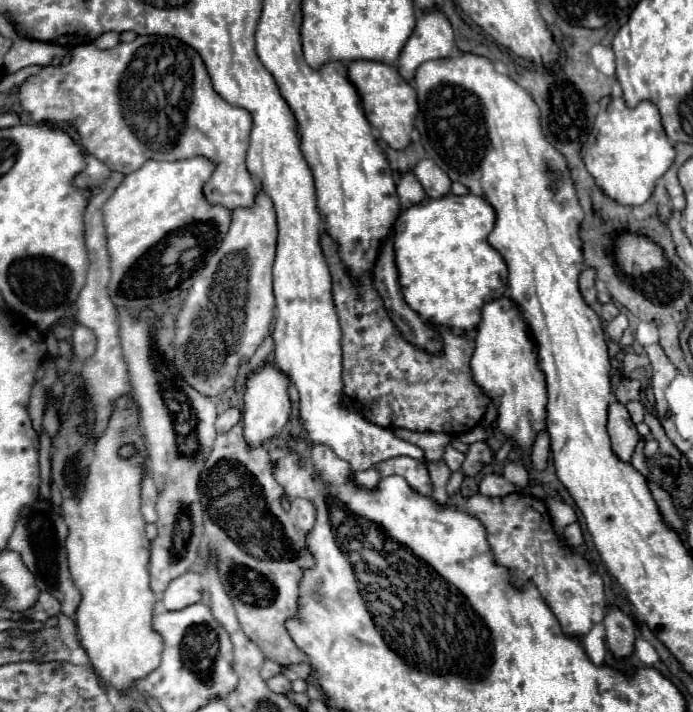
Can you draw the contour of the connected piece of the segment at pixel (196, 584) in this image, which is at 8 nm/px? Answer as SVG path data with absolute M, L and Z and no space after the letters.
M184 573L182 577L176 577L168 589L162 595L162 605L166 611L178 611L192 603L198 603L202 599L202 579L200 573Z

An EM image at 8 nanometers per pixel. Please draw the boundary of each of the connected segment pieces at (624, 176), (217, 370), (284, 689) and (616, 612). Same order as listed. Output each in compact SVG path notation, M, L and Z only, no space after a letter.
M602 97L598 105L596 137L582 145L582 161L604 195L620 205L642 205L652 195L656 179L670 169L676 155L672 141L664 133L660 113L650 101L642 101L632 109L622 97Z
M260 191L256 203L248 209L234 209L230 231L226 233L222 245L204 265L204 277L196 277L190 287L182 309L176 317L176 337L174 337L174 365L182 373L182 379L198 393L206 397L218 397L234 387L238 369L246 363L258 345L268 337L270 323L274 319L275 298L272 293L272 263L276 253L276 217L272 201Z
M282 673L276 675L276 677L272 677L272 679L268 679L266 683L268 683L268 687L270 687L274 693L282 693L282 695L290 693L290 681L288 681Z
M608 607L608 615L604 617L606 627L606 643L616 659L626 659L634 653L636 639L636 623L618 607Z

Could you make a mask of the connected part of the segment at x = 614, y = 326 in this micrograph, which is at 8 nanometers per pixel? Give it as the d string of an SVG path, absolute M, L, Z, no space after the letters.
M620 313L620 315L616 315L614 319L610 319L610 321L606 323L606 333L608 333L608 337L610 337L612 341L618 343L626 327L628 327L628 319L626 319L624 313Z

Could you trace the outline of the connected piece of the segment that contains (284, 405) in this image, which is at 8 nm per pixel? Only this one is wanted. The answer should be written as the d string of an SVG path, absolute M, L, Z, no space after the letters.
M266 365L256 373L248 375L248 387L246 387L246 395L244 395L244 441L248 445L248 449L258 449L262 447L268 439L280 435L282 427L286 425L288 417L290 417L290 397L286 393L286 387L290 385L290 379L274 365Z

